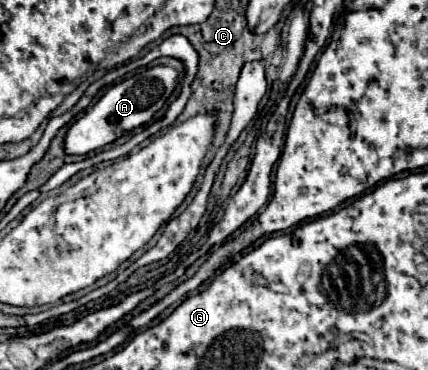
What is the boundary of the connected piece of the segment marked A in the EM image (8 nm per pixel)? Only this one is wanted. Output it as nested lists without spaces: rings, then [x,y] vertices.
[[[153,67],[147,71],[141,71],[133,77],[127,77],[115,85],[109,87],[109,91],[93,105],[89,107],[67,131],[63,147],[67,155],[87,155],[95,149],[105,147],[107,143],[113,143],[119,139],[125,131],[137,129],[151,121],[151,117],[167,103],[175,89],[177,73],[171,67]]]

